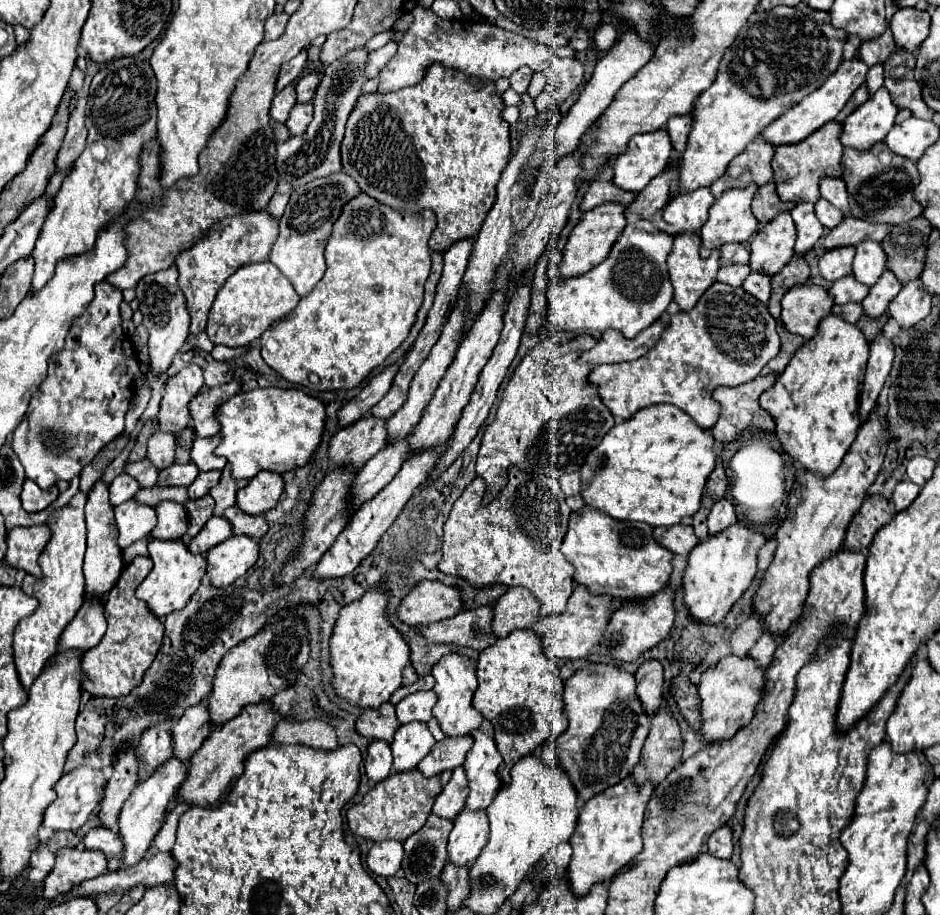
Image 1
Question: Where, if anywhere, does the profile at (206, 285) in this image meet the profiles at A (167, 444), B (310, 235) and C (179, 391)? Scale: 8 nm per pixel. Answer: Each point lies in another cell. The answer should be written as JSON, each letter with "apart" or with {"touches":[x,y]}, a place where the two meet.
{"A":"apart","B":{"touches":[276,239]},"C":"apart"}

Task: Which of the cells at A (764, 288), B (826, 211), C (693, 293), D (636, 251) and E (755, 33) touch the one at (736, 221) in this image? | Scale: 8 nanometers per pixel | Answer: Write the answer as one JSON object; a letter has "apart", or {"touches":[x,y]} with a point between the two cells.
{"A":"apart","B":"apart","C":{"touches":[700,247]},"D":"apart","E":{"touches":[707,216]}}

